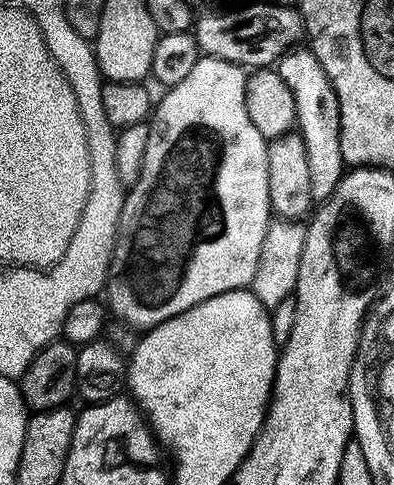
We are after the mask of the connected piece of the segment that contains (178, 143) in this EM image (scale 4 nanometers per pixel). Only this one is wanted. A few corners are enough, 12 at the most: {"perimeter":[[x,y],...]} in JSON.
{"perimeter":[[245,70],[157,100],[106,305],[151,327],[251,286],[268,141]]}

